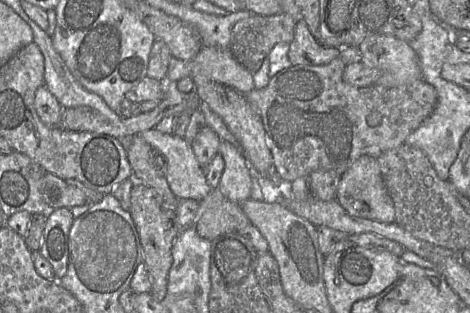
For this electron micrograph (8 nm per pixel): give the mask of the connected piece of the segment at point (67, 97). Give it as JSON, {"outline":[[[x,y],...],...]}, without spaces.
{"outline":[[[29,18],[24,21],[31,27],[33,43],[44,57],[44,85],[64,108],[87,106],[107,117],[113,123],[122,117],[112,110],[98,94],[84,88],[71,74],[54,49],[52,38]]]}

